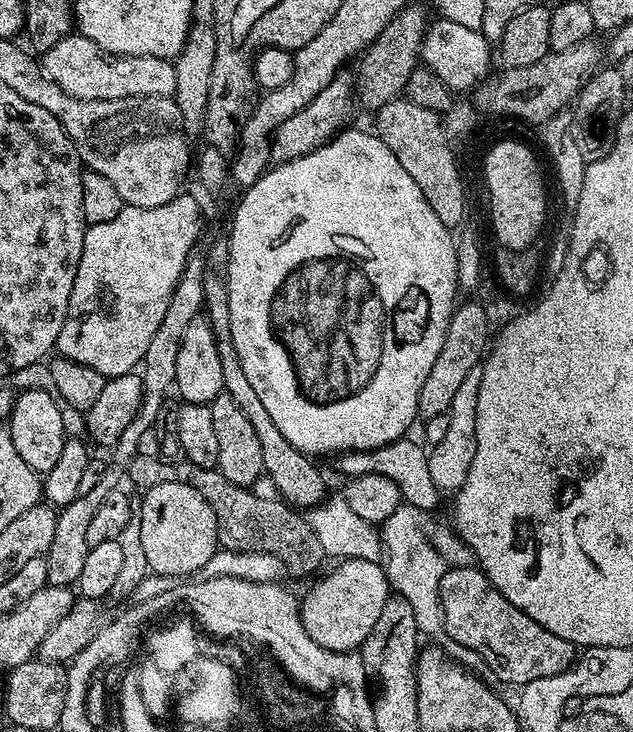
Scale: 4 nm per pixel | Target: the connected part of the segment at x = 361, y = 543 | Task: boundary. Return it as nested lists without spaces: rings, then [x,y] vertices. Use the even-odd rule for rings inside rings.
[[[332,494],[325,503],[317,504],[310,512],[310,523],[314,534],[322,542],[322,550],[329,556],[343,559],[370,559],[379,561],[380,531],[384,538],[383,567],[395,595],[406,598],[414,609],[414,622],[425,637],[444,636],[444,615],[440,605],[440,583],[446,571],[446,565],[454,568],[477,567],[474,550],[461,536],[457,536],[451,527],[436,528],[432,532],[432,544],[428,541],[428,532],[424,529],[425,513],[414,506],[401,503],[390,518],[386,518],[382,529],[366,522],[366,518],[358,518],[350,506],[346,506],[343,495]]]

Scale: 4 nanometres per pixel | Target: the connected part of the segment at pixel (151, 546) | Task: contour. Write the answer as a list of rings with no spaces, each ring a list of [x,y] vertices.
[[[162,482],[162,486],[150,486],[143,489],[141,496],[144,497],[138,500],[138,511],[149,573],[177,578],[203,573],[206,562],[210,562],[218,550],[216,519],[214,510],[210,510],[210,502],[206,502],[194,486],[186,486],[182,482]]]

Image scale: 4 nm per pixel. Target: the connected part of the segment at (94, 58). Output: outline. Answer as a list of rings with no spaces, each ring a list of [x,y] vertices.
[[[70,34],[42,56],[42,71],[66,94],[79,100],[109,100],[131,96],[172,96],[176,90],[176,65],[153,56],[110,56],[90,38]]]

